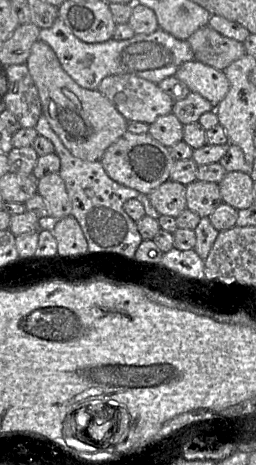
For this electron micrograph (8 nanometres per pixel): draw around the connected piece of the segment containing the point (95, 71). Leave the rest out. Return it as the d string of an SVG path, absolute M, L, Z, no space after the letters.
M58 17L50 28L40 29L39 40L47 43L55 52L64 71L82 88L98 89L100 82L110 75L131 74L158 84L163 79L176 74L185 62L194 60L193 51L187 40L179 40L158 28L151 34L134 34L130 39L116 40L111 38L105 42L85 43L79 40Z

